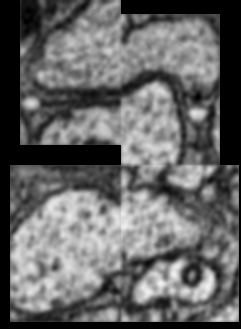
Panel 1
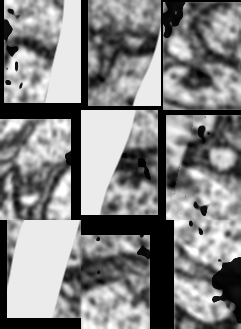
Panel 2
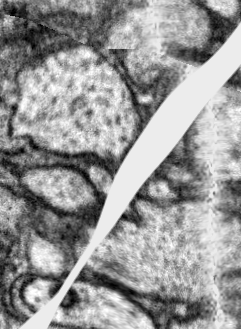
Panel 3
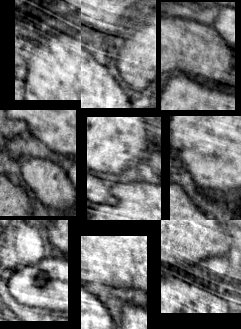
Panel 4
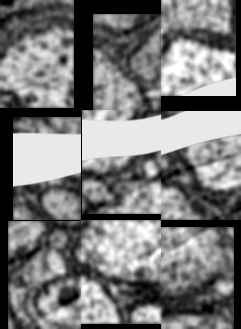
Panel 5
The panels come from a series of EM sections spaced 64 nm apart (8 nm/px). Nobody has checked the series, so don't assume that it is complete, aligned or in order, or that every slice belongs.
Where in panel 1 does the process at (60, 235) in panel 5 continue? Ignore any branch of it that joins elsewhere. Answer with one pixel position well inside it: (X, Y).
(208, 194)

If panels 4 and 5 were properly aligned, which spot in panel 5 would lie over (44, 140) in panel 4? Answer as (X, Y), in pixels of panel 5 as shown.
(52, 122)

